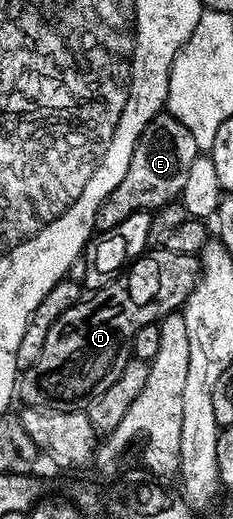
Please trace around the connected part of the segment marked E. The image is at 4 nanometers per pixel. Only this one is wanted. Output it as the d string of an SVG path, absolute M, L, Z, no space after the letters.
M166 113L153 116L139 135L133 157L129 157L129 169L125 169L125 177L121 177L121 185L117 185L117 189L105 197L101 209L97 209L95 231L108 231L133 217L133 213L154 213L166 203L176 202L183 194L185 177L189 177L189 169L200 153L197 141L193 141L189 129L185 129L181 121Z

